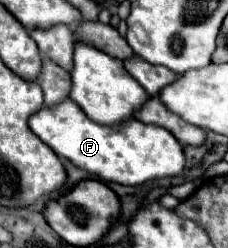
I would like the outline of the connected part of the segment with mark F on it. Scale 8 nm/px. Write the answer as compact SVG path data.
M64 100L52 108L44 106L40 112L30 116L28 126L60 158L70 160L74 166L90 172L102 182L138 186L156 178L178 176L186 164L182 144L178 144L174 134L166 132L166 128L142 124L136 118L122 126L100 126L92 122L72 100Z

